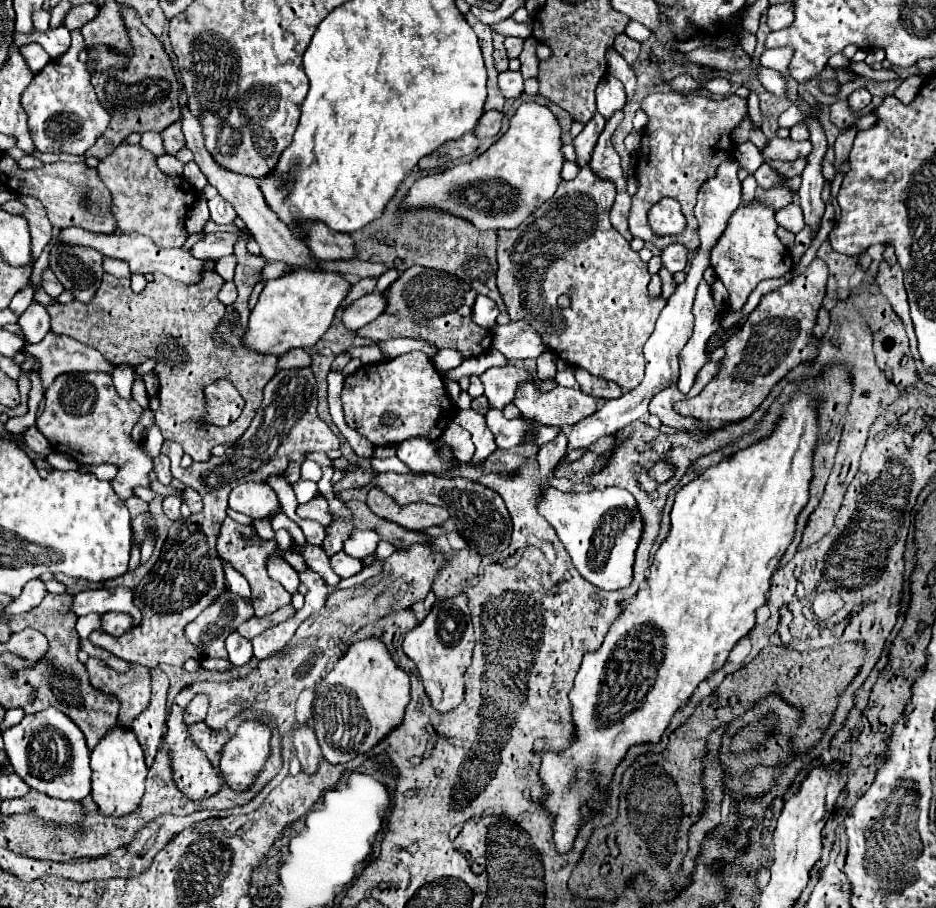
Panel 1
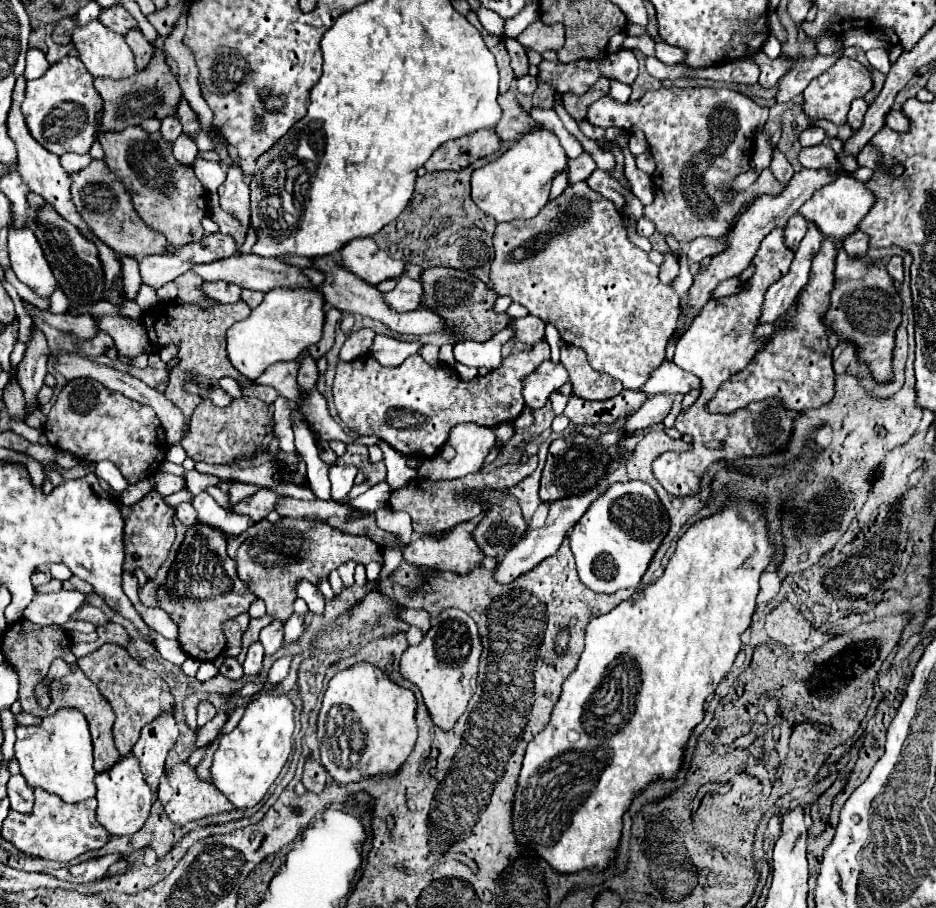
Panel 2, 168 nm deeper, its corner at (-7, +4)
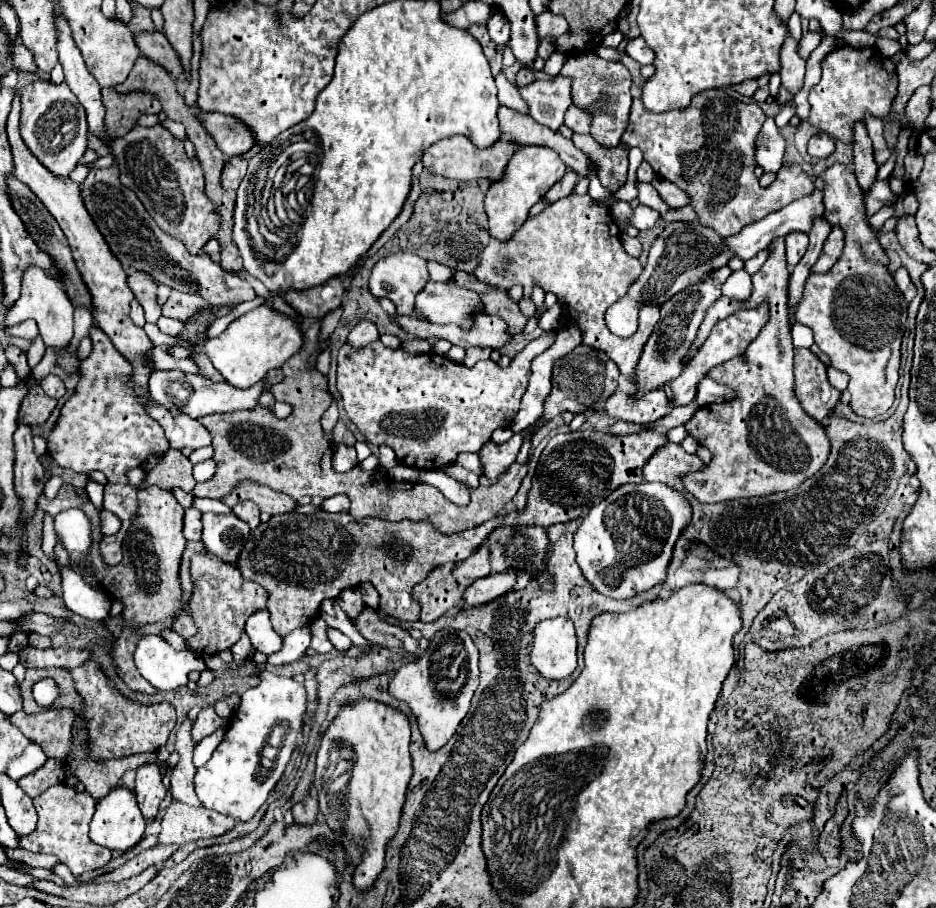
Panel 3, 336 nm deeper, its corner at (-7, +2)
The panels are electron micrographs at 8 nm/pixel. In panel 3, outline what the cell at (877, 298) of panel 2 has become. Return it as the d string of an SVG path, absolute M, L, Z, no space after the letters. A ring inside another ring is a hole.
M834 164L828 168L822 176L826 182L824 188L824 208L826 208L826 218L830 224L842 226L846 232L846 246L842 252L842 258L832 266L830 272L826 274L812 274L806 282L804 288L804 300L796 306L796 322L812 328L814 332L814 342L818 348L828 354L832 368L842 370L850 376L848 382L848 394L850 394L850 406L858 416L864 418L876 418L884 412L890 410L894 402L894 390L898 382L898 368L900 368L900 342L906 330L906 308L908 302L904 296L900 296L898 286L892 280L892 274L888 272L890 258L884 252L884 248L878 242L876 232L870 228L866 220L866 210L864 210L864 198L862 190L856 182L854 172L844 166L844 164Z

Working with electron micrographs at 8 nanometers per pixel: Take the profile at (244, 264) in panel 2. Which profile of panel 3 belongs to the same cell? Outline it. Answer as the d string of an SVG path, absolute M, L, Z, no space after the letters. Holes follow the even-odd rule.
M338 278L330 280L328 282L332 288L334 288L334 298L332 300L324 300L322 298L322 288L324 286L314 286L314 288L308 288L304 292L296 292L296 290L290 290L286 294L286 302L290 306L294 306L298 310L300 316L308 316L308 318L314 318L314 320L322 320L328 312L336 310L342 306L342 296L344 296L344 288L340 284Z

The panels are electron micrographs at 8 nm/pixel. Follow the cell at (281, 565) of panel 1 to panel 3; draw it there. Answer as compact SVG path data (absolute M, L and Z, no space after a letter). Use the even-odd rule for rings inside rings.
M328 628L328 638L330 638L332 646L334 646L338 652L348 652L348 650L352 648L352 642L350 642L342 632L338 632L338 630L334 630L334 628Z

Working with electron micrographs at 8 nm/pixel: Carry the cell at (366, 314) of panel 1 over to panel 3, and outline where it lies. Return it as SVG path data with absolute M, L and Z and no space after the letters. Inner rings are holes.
M428 282L416 296L416 310L434 324L458 324L472 328L472 316L484 314L480 296L450 282Z

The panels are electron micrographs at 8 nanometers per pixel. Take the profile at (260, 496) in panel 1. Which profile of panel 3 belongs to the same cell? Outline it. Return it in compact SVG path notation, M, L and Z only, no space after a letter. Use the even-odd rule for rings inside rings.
M240 502L236 508L234 508L234 514L238 518L242 518L252 530L260 524L260 510L254 502Z

